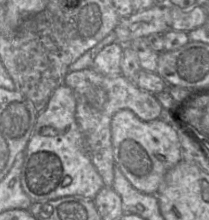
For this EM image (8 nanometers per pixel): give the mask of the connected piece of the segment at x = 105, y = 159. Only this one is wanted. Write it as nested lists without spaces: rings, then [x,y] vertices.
[[[92,68],[69,72],[64,85],[70,87],[76,98],[76,121],[83,134],[91,161],[103,179],[105,187],[111,187],[115,176],[111,120],[123,109],[133,111],[142,121],[167,119],[170,111],[165,110],[157,95],[138,88],[123,75],[109,77],[97,73]]]

